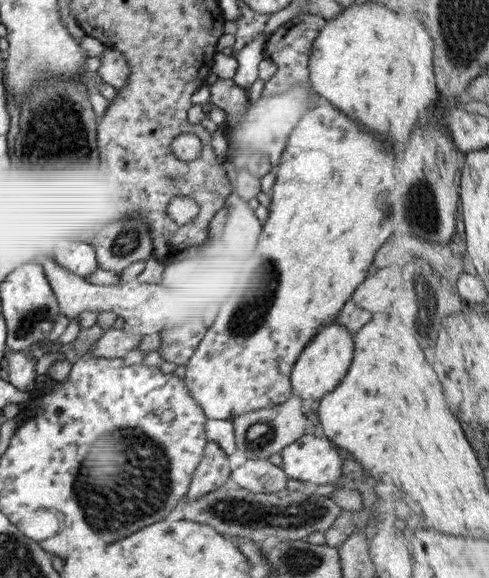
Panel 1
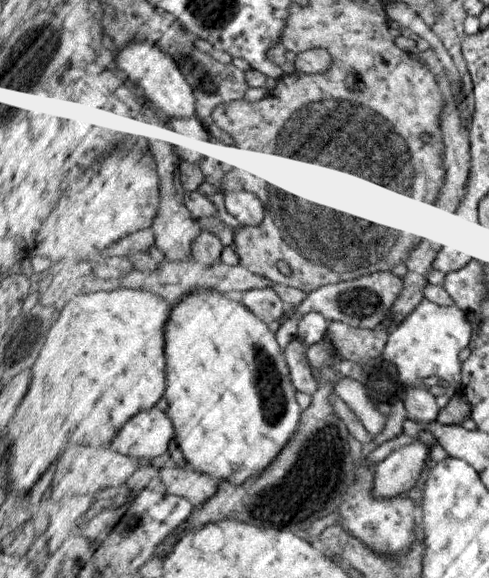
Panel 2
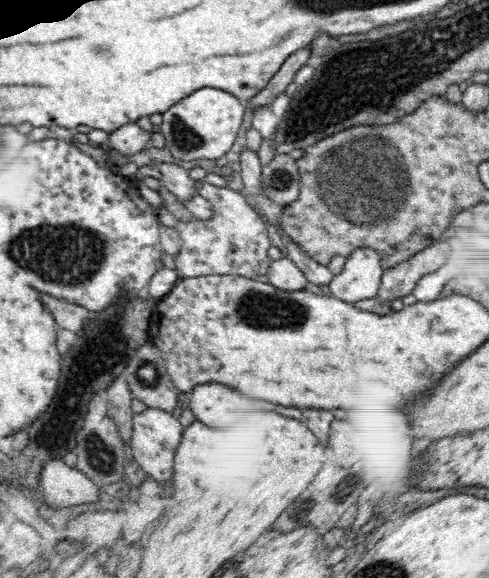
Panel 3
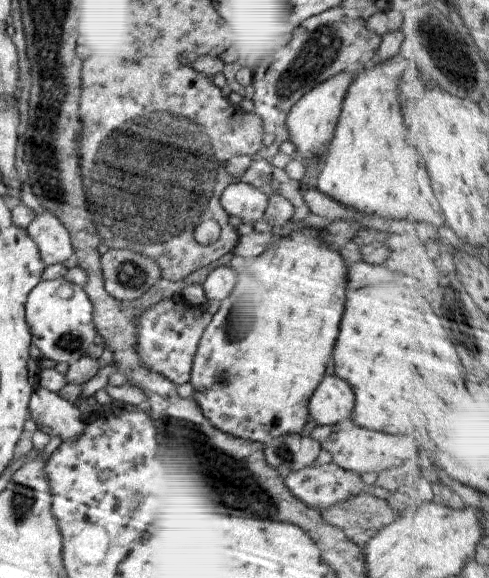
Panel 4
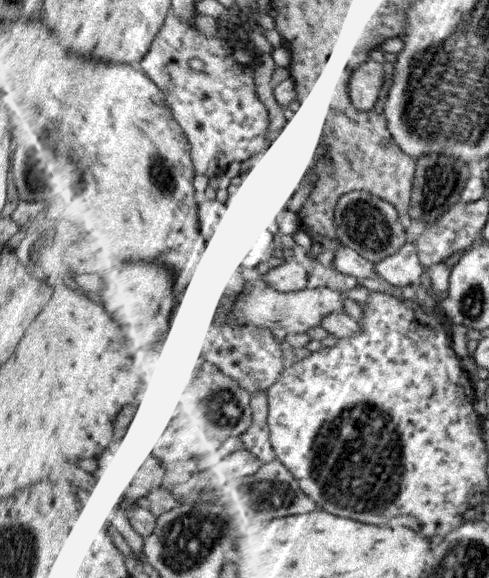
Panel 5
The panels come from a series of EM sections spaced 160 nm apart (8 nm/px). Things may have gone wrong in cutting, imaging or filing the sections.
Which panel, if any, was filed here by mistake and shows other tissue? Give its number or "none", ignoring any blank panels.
none

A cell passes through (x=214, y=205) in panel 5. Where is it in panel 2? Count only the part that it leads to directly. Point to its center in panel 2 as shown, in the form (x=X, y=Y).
(x=246, y=209)

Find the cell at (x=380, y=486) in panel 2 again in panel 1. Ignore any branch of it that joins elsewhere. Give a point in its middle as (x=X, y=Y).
(x=20, y=371)

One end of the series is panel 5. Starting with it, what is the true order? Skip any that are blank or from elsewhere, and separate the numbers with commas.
5, 1, 3, 4, 2

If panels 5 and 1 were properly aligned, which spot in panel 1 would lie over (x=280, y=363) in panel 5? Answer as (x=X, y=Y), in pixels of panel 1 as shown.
(x=207, y=366)

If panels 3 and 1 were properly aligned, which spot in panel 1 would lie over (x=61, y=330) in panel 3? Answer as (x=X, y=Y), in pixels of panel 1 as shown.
(x=191, y=520)

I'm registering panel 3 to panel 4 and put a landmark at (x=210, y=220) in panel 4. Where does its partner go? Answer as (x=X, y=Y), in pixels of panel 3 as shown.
(x=333, y=245)

